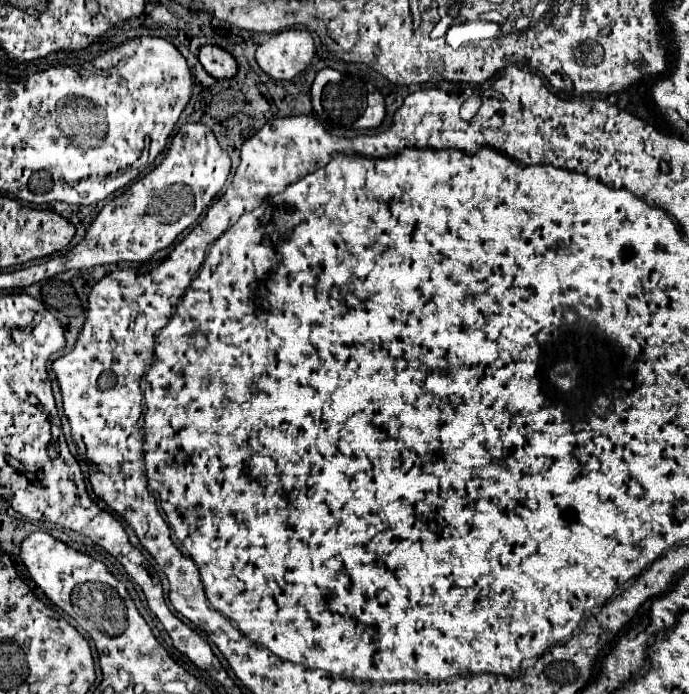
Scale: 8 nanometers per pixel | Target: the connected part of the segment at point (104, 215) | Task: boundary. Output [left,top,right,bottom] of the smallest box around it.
[71,123,231,269]

